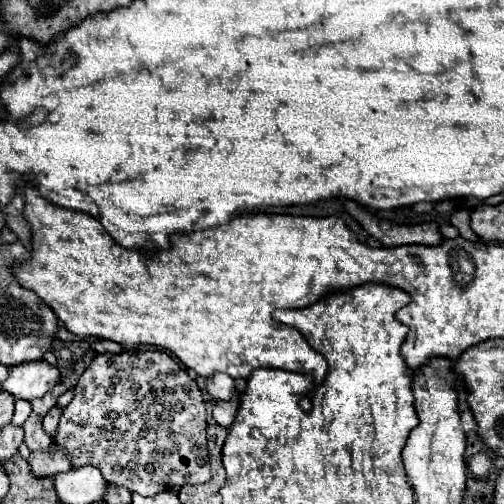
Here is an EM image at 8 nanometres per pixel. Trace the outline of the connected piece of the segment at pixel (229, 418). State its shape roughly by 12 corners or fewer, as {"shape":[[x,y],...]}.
{"shape":[[240,400],[216,402],[214,420],[222,428],[234,424]]}

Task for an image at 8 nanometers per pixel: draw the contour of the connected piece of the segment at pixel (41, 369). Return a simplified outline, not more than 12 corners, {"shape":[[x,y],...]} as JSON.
{"shape":[[46,360],[18,364],[2,388],[36,400],[60,382]]}

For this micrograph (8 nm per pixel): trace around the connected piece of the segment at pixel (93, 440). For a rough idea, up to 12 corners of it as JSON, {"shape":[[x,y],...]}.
{"shape":[[98,354],[54,442],[144,496],[212,478],[196,380]]}

